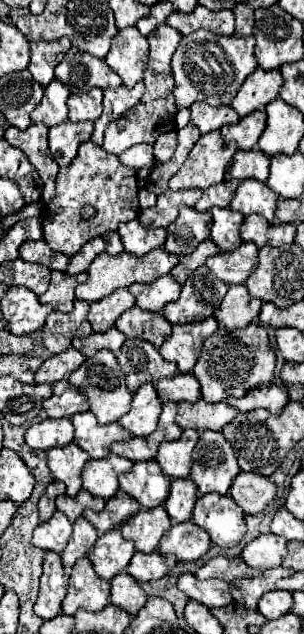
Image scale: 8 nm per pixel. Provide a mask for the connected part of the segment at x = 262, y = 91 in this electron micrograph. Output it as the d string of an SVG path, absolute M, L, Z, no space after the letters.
M256 67L254 73L246 77L242 83L238 95L232 99L230 107L240 115L248 115L252 111L262 111L264 105L274 101L278 97L278 89L282 85L280 71L266 71L262 67Z

